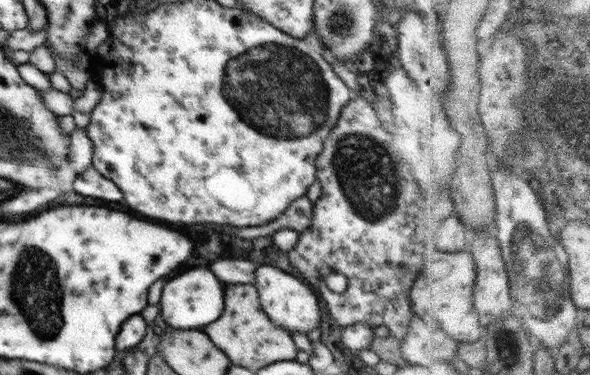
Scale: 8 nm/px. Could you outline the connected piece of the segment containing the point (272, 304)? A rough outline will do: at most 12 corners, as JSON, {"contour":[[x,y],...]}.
{"contour":[[259,266],[265,314],[305,334],[324,314],[321,299],[295,274]]}

